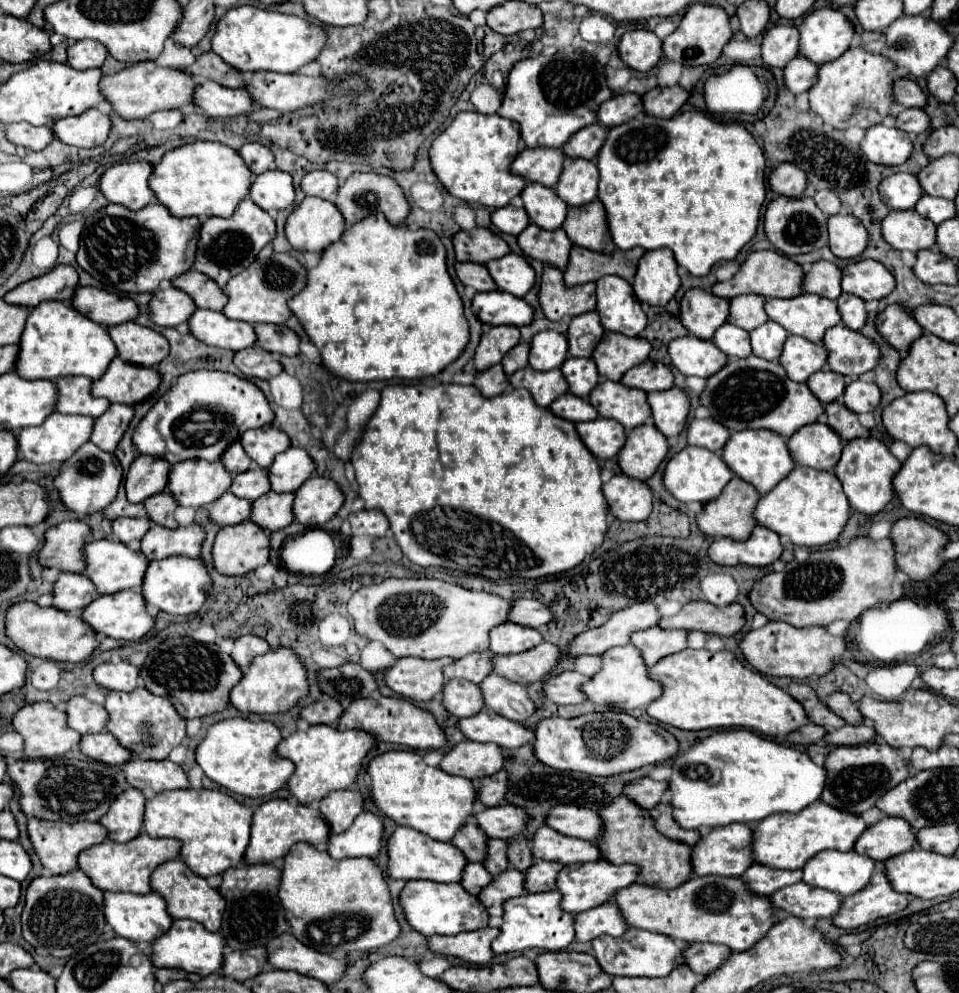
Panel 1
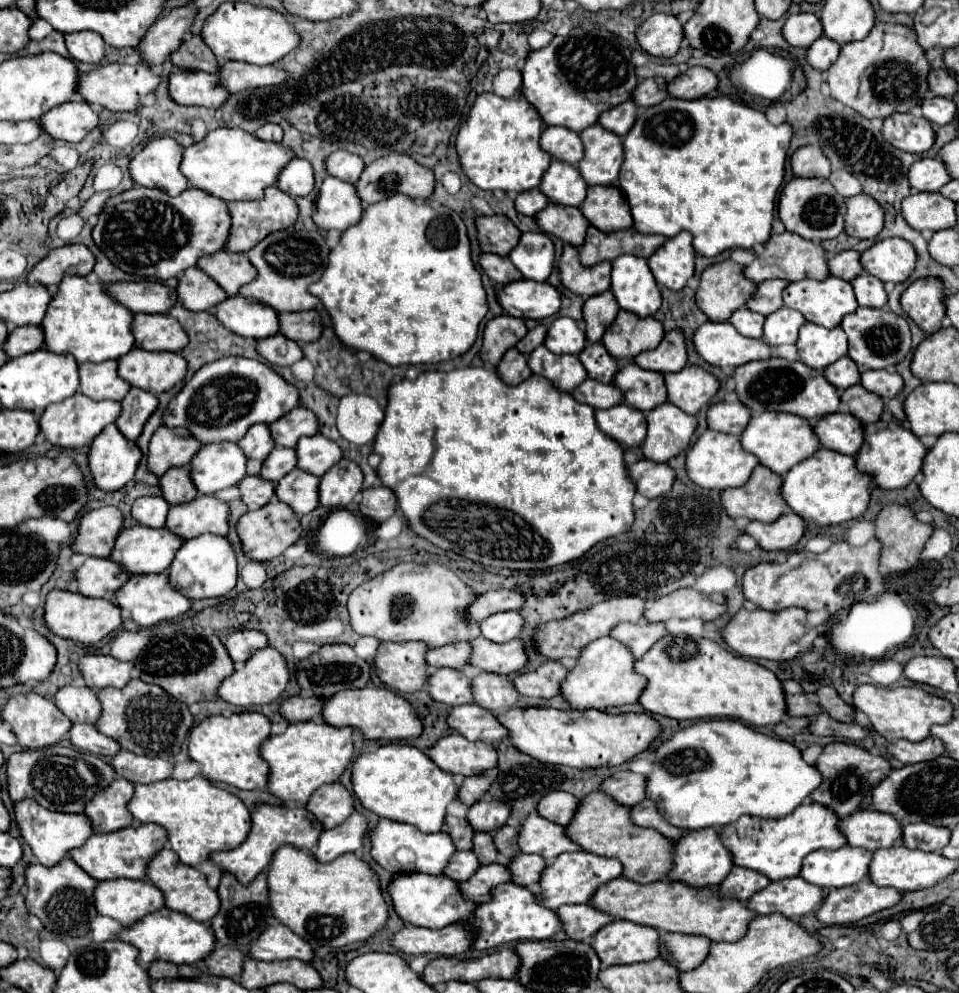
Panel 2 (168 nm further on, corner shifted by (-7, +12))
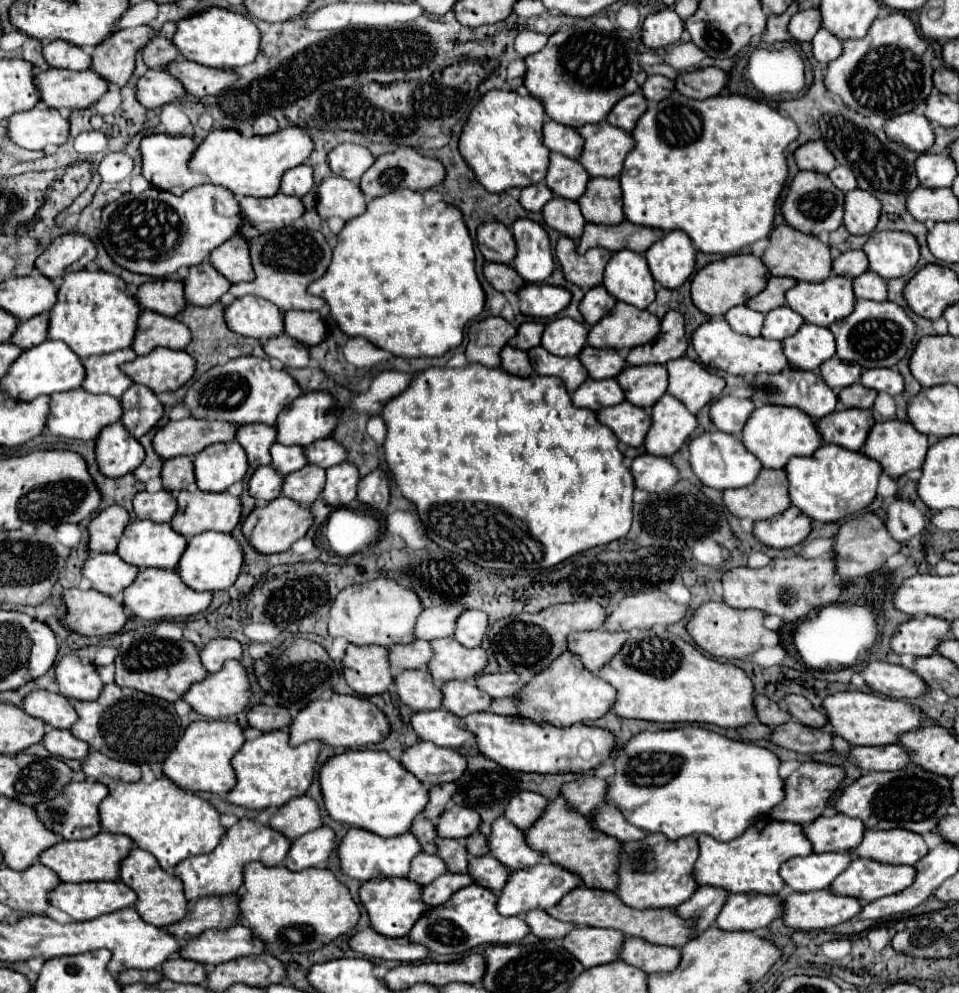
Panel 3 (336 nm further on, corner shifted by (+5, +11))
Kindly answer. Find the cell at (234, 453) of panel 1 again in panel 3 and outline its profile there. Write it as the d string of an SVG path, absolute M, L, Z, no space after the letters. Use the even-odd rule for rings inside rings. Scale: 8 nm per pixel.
M246 424L238 428L236 440L246 450L250 468L258 468L264 464L270 464L270 446L276 442L276 426L268 424Z

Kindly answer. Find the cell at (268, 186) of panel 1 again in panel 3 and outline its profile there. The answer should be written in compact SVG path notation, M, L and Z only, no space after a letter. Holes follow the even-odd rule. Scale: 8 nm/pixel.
M302 164L302 166L296 166L284 174L284 180L280 184L280 192L288 194L288 196L302 198L312 190L312 186L314 186L312 168L308 164ZM292 192L296 192L296 194L292 194Z

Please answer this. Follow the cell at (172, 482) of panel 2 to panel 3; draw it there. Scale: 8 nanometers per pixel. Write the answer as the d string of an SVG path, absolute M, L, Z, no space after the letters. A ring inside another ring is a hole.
M176 456L164 460L162 468L164 488L170 492L180 492L194 482L194 456Z

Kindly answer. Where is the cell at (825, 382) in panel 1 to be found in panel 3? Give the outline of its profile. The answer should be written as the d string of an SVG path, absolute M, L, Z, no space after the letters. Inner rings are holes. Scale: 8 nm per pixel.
M832 356L830 360L826 360L822 366L822 378L824 382L832 388L832 390L842 390L850 384L856 384L860 380L862 368L860 364L852 364L852 362L844 362L838 356Z

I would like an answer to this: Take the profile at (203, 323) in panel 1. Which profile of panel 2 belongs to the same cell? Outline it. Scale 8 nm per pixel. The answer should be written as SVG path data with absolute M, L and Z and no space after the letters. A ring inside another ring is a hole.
M240 295L228 297L216 305L214 315L224 327L236 335L264 339L278 333L278 319L272 307L252 303Z

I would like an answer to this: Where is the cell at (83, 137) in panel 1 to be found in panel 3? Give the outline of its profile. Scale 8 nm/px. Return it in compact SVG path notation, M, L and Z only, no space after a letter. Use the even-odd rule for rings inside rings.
M44 106L12 114L4 128L10 142L26 150L46 150L46 146L60 146L68 138L68 120L58 110Z

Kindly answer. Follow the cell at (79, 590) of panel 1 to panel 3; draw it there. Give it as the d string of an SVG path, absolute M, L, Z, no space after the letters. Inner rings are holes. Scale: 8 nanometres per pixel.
M112 552L88 558L82 574L94 584L94 590L108 596L116 596L124 588L128 588L132 580L136 580L138 568L134 564L124 562L116 552Z

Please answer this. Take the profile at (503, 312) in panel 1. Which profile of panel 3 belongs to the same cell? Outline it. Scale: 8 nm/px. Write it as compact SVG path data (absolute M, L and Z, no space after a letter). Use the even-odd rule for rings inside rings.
M526 284L520 292L520 312L534 318L548 318L562 312L570 300L572 292L564 286L550 284Z

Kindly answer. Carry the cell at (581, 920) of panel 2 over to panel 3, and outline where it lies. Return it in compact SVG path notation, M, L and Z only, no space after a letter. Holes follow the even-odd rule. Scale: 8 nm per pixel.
M544 910L526 912L524 922L528 924L530 932L534 936L538 936L540 940L560 940L574 928L572 924L564 924L564 922L548 916Z

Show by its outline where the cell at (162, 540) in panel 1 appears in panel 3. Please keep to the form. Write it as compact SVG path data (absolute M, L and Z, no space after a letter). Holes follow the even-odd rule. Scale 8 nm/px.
M186 492L178 494L180 512L170 522L176 532L192 538L200 532L232 532L242 516L240 498L228 492Z

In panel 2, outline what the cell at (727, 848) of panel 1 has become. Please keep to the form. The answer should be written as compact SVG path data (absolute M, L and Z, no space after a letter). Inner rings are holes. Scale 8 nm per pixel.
M704 827L700 831L688 831L684 839L676 841L676 853L674 853L674 867L668 875L672 881L684 881L688 885L708 885L708 883L722 883L722 879L730 873L734 867L732 853L724 847L720 839L720 831L716 827Z

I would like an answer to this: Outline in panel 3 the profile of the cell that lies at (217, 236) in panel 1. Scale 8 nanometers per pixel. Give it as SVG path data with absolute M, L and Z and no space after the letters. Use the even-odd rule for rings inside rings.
M282 192L270 198L242 198L240 206L246 216L240 234L248 240L262 236L264 232L286 228L304 214L302 200Z

